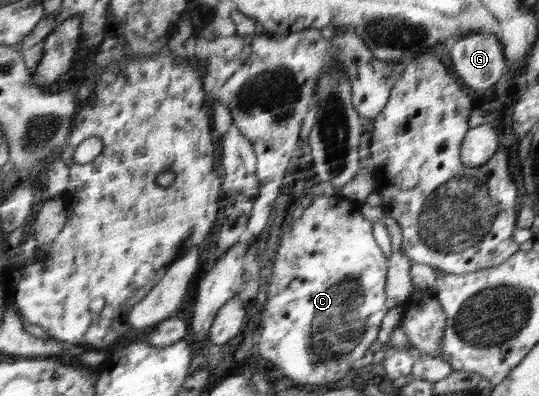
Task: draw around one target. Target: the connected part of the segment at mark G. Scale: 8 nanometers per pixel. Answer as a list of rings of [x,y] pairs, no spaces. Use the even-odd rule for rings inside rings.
[[[471,32],[450,50],[454,72],[473,91],[493,88],[506,68],[507,54],[495,32]]]

